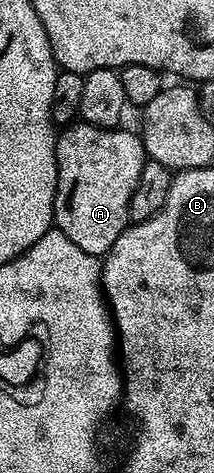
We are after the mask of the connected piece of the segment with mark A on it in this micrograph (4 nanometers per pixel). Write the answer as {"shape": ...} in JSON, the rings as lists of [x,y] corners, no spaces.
{"shape":[[[71,123],[57,134],[56,163],[58,164],[58,182],[54,196],[54,225],[80,251],[88,251],[88,255],[101,258],[120,239],[120,235],[131,224],[128,203],[132,199],[132,191],[136,191],[136,179],[140,179],[140,171],[148,160],[146,148],[142,145],[141,136],[137,132],[129,133],[126,127],[117,129],[101,129],[85,123]]]}

